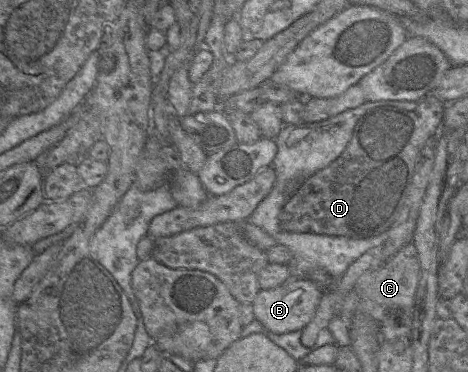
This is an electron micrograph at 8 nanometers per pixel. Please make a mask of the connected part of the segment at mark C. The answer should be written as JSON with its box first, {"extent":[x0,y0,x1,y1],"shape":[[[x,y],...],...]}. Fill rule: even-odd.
{"extent":[300,241,419,346],"shape":[[[412,241],[397,251],[383,266],[377,269],[369,269],[363,273],[352,290],[345,293],[337,290],[324,291],[311,321],[302,329],[300,339],[302,345],[312,346],[319,331],[327,328],[330,320],[337,316],[350,318],[352,314],[361,312],[371,316],[378,323],[382,323],[392,312],[404,312],[411,315],[412,319],[419,270],[418,253]]]}

